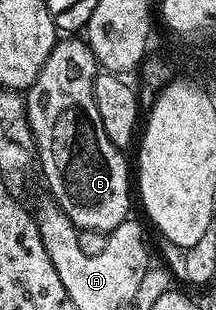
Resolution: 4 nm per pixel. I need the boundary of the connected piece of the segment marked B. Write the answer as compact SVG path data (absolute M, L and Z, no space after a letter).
M83 38L56 39L41 74L26 89L27 117L31 133L35 139L35 154L38 167L43 167L43 176L47 179L50 199L55 200L65 210L67 217L76 228L87 232L110 234L123 220L128 219L133 200L133 180L127 177L127 160L124 153L105 134L101 114L97 114L97 102L93 98L93 82L97 71L95 55Z

